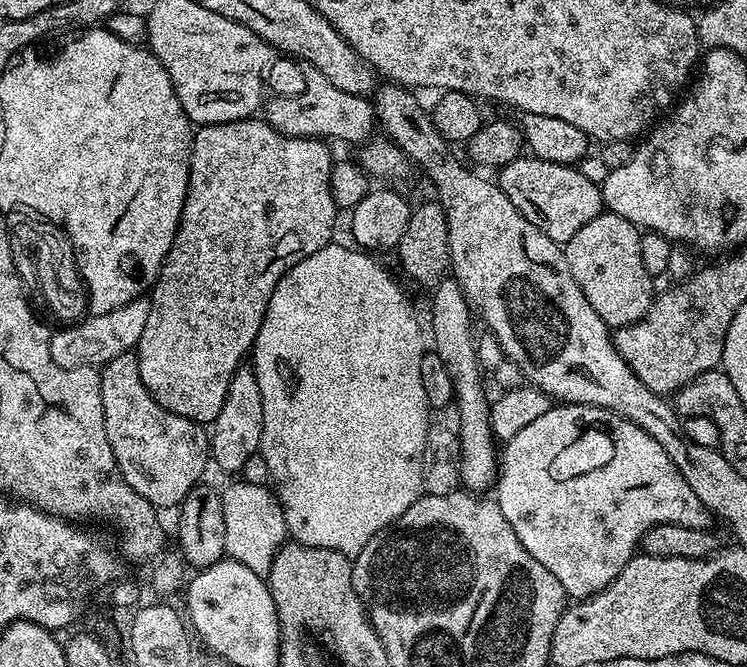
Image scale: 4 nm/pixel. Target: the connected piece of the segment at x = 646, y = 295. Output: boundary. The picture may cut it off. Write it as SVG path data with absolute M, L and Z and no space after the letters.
M605 210L598 218L586 222L586 226L582 226L582 230L578 230L578 234L574 234L574 238L563 245L564 257L570 266L570 274L574 274L574 282L578 282L582 294L586 294L586 302L590 302L594 310L598 310L598 318L602 318L602 322L606 322L612 330L638 322L644 317L646 310L650 310L654 299L654 277L648 273L646 266L642 266L641 235L641 229L631 220Z

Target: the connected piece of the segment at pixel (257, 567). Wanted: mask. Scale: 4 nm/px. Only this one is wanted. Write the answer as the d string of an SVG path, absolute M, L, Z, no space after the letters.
M237 482L223 489L221 504L225 518L225 557L242 562L242 566L250 566L255 572L268 573L273 554L288 536L284 507L275 491L262 484Z

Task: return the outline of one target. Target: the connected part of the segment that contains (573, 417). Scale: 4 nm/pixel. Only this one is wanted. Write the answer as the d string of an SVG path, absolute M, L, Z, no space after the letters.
M589 404L554 406L550 410L546 410L546 414L542 414L542 418L534 418L534 422L530 422L530 426L518 430L518 434L514 434L514 438L507 440L498 456L498 475L494 485L494 499L502 510L506 522L510 522L514 534L518 534L522 546L526 546L526 550L530 550L530 554L534 554L534 558L538 558L538 562L542 562L542 566L546 566L546 570L550 570L550 574L554 574L554 578L558 578L558 582L562 582L565 593L572 598L593 596L596 592L602 591L607 584L614 582L614 578L618 578L618 574L622 574L626 562L630 562L632 557L637 555L638 545L643 541L644 533L650 531L654 526L681 524L691 528L707 528L710 524L709 513L700 503L698 494L694 494L694 490L690 490L690 482L686 482L686 478L682 478L678 466L674 466L674 462L670 462L670 454L666 454L666 450L662 450L662 446L658 446L658 442L654 442L654 438L646 430L639 428L626 417L619 416L617 412L611 412L605 408L595 408Z

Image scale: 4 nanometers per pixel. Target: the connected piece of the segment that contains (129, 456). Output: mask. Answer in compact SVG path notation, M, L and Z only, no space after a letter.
M135 351L123 352L118 358L103 365L99 374L102 410L106 418L106 438L110 438L110 450L114 450L114 458L120 473L124 475L124 481L138 494L142 494L142 498L146 498L146 502L153 504L156 509L175 509L183 503L190 490L203 481L203 470L210 461L209 433L193 420L170 414L170 410L154 402L150 390L146 390L142 382Z

